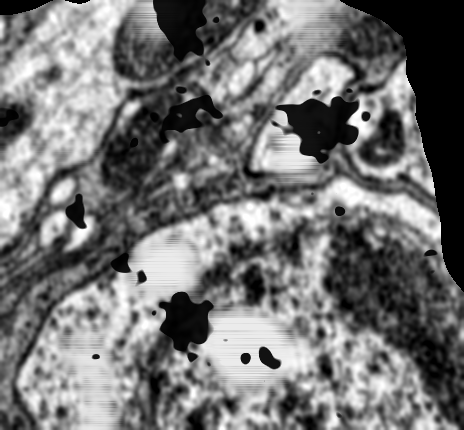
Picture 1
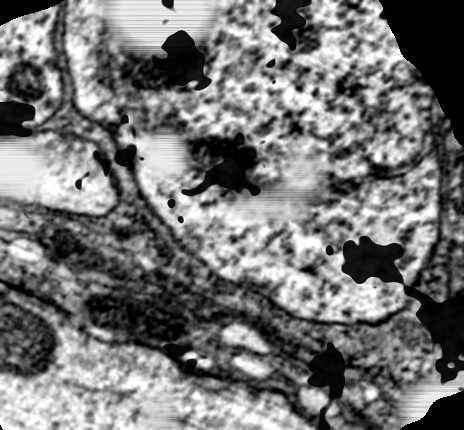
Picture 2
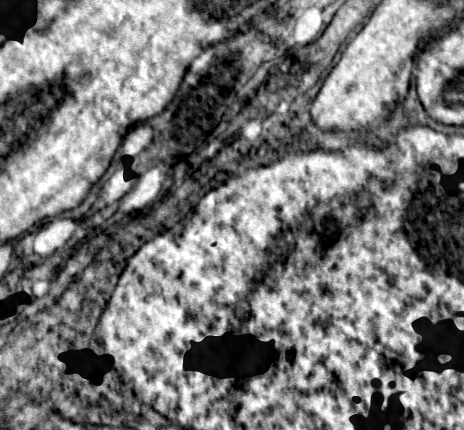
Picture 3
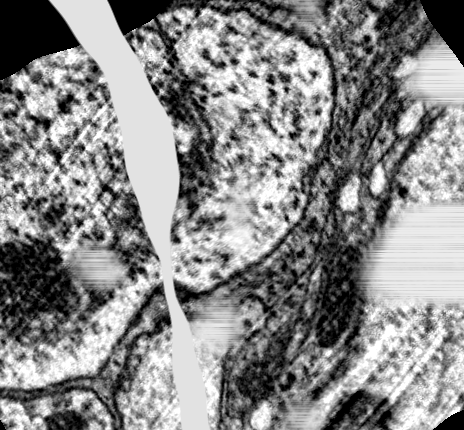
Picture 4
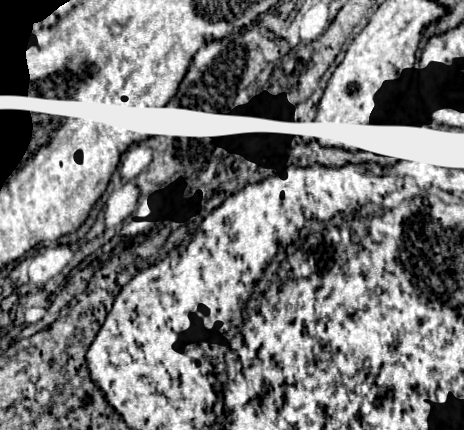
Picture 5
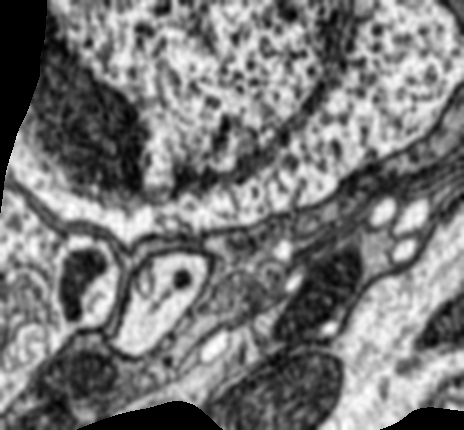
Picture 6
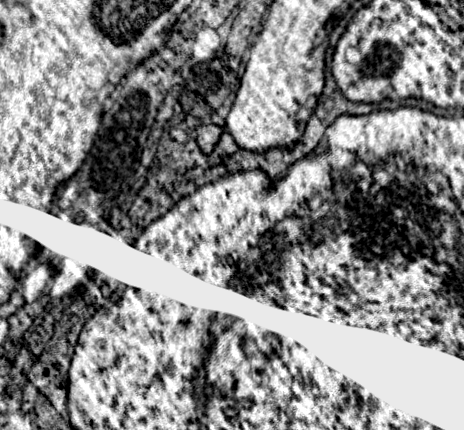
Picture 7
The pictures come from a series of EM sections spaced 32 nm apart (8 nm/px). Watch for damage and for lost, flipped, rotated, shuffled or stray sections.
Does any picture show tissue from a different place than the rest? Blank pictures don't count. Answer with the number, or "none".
none

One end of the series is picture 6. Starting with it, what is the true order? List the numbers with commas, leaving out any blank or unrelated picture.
6, 1, 5, 3, 2, 7, 4

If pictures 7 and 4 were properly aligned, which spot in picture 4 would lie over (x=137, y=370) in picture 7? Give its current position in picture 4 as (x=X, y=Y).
(x=273, y=118)

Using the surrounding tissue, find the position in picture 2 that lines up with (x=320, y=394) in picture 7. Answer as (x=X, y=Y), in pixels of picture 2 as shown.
(x=308, y=68)

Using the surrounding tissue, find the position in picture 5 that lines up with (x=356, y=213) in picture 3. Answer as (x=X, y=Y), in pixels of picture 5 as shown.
(x=352, y=239)

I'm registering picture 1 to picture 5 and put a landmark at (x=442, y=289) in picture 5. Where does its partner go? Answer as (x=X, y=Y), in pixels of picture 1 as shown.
(x=372, y=315)

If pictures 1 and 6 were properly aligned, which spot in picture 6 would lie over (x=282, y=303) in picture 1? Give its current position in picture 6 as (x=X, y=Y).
(x=195, y=118)

